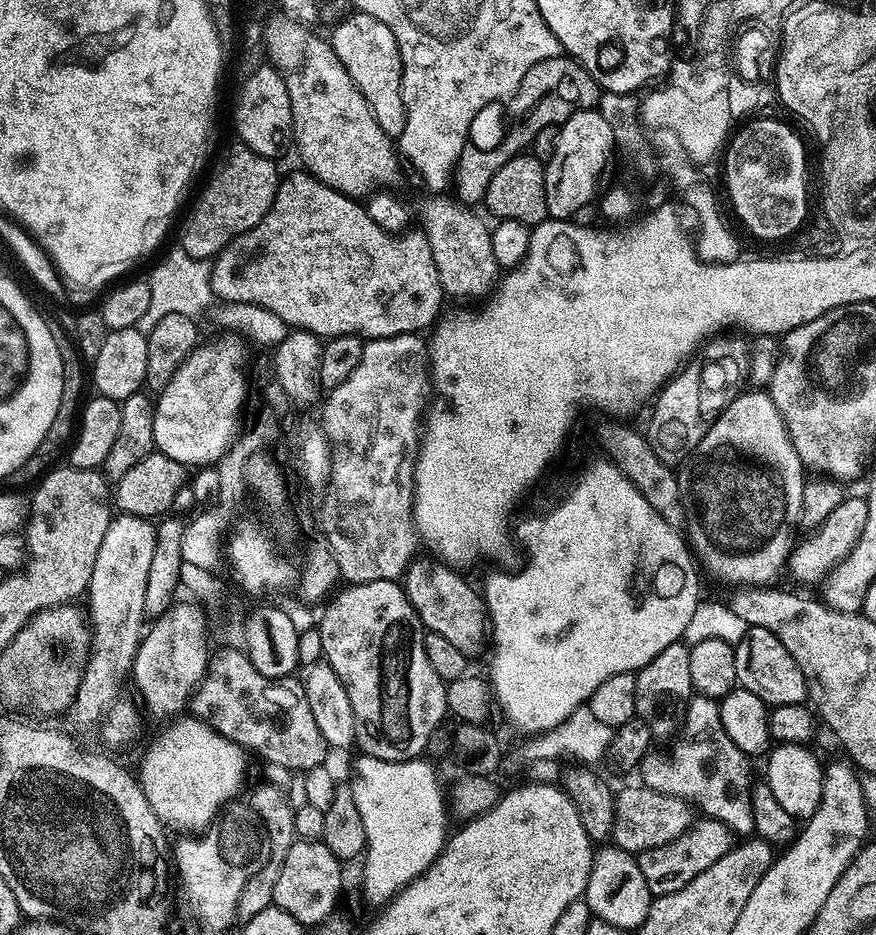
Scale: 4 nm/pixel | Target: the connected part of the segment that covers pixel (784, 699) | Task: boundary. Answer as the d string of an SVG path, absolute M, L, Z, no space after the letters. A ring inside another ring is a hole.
M748 628L740 641L735 641L736 683L739 687L750 690L750 694L758 694L762 702L769 706L786 706L787 704L804 704L808 700L808 683L794 658L790 658L790 650L782 646L782 642L770 630Z

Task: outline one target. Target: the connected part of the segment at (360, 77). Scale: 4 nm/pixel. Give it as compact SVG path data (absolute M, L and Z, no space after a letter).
M353 11L343 22L331 29L330 43L334 54L342 62L346 74L354 82L354 86L366 98L378 126L389 136L399 138L404 129L404 103L400 87L402 86L402 58L396 36L378 18L370 18L370 14Z

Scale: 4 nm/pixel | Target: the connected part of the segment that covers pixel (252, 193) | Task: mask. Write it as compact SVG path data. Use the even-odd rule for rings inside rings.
M239 142L233 144L228 161L205 186L180 228L178 247L195 260L212 260L234 238L258 226L272 209L276 191L280 189L282 176L276 173L277 161L273 157L258 154Z

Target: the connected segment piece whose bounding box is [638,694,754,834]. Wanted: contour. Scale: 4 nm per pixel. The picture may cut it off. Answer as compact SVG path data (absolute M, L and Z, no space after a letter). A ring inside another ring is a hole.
M696 694L687 701L684 710L684 721L672 748L664 748L661 752L649 750L641 758L639 783L655 792L680 796L690 804L700 806L705 817L721 820L733 834L751 833L754 814L748 768L744 765L746 757L734 742L730 742L730 734L726 734L722 726L719 703L711 696Z

